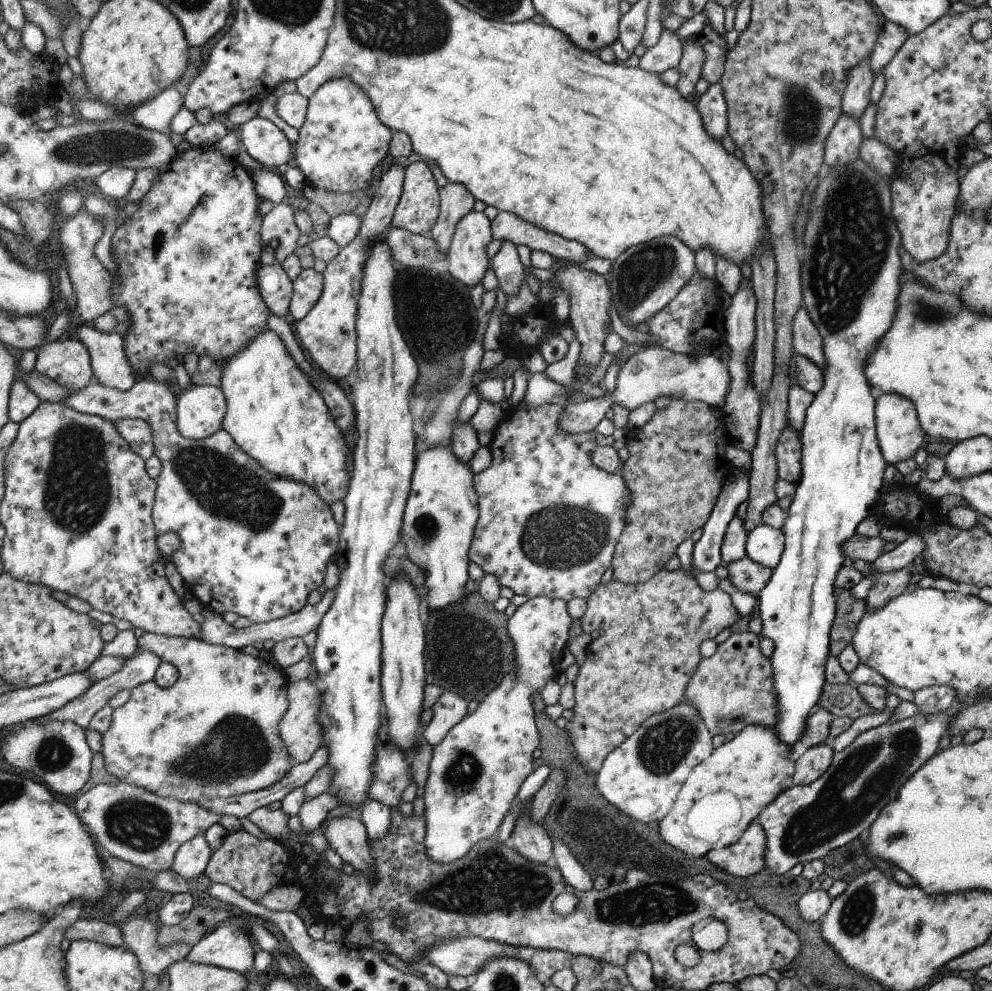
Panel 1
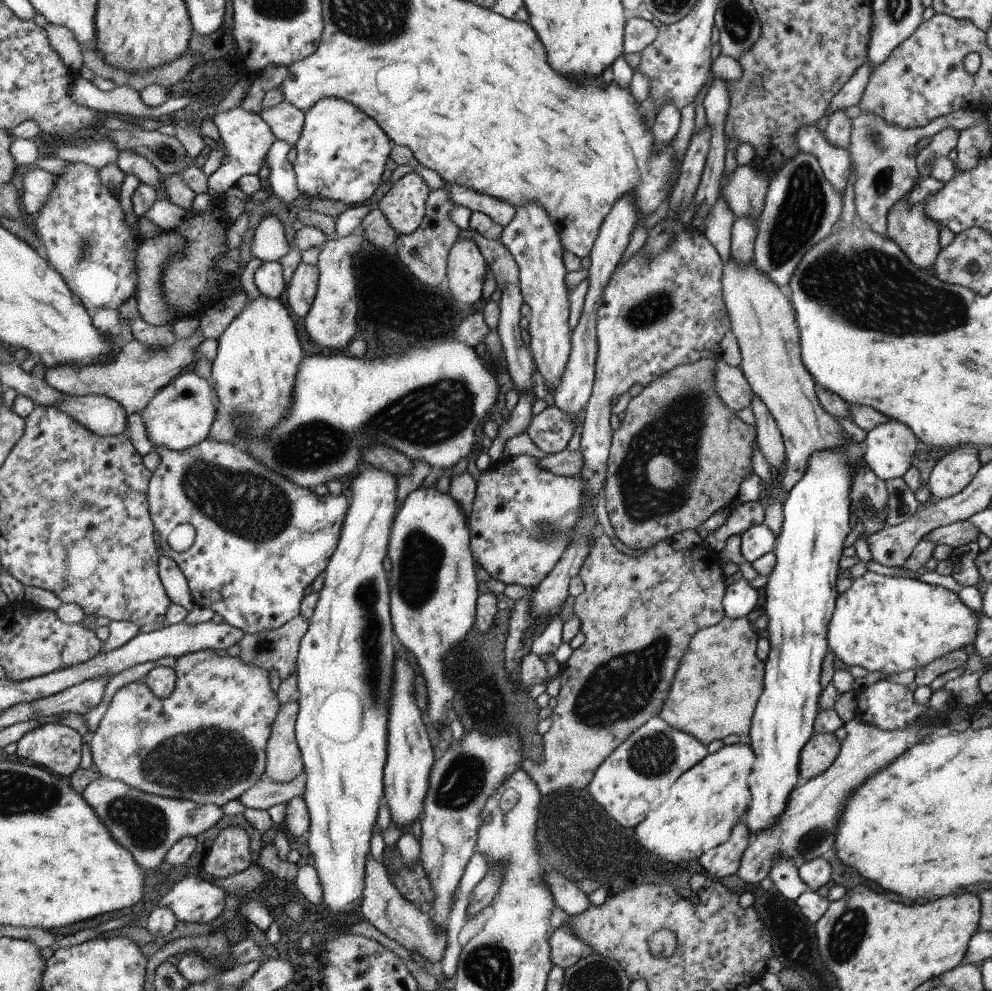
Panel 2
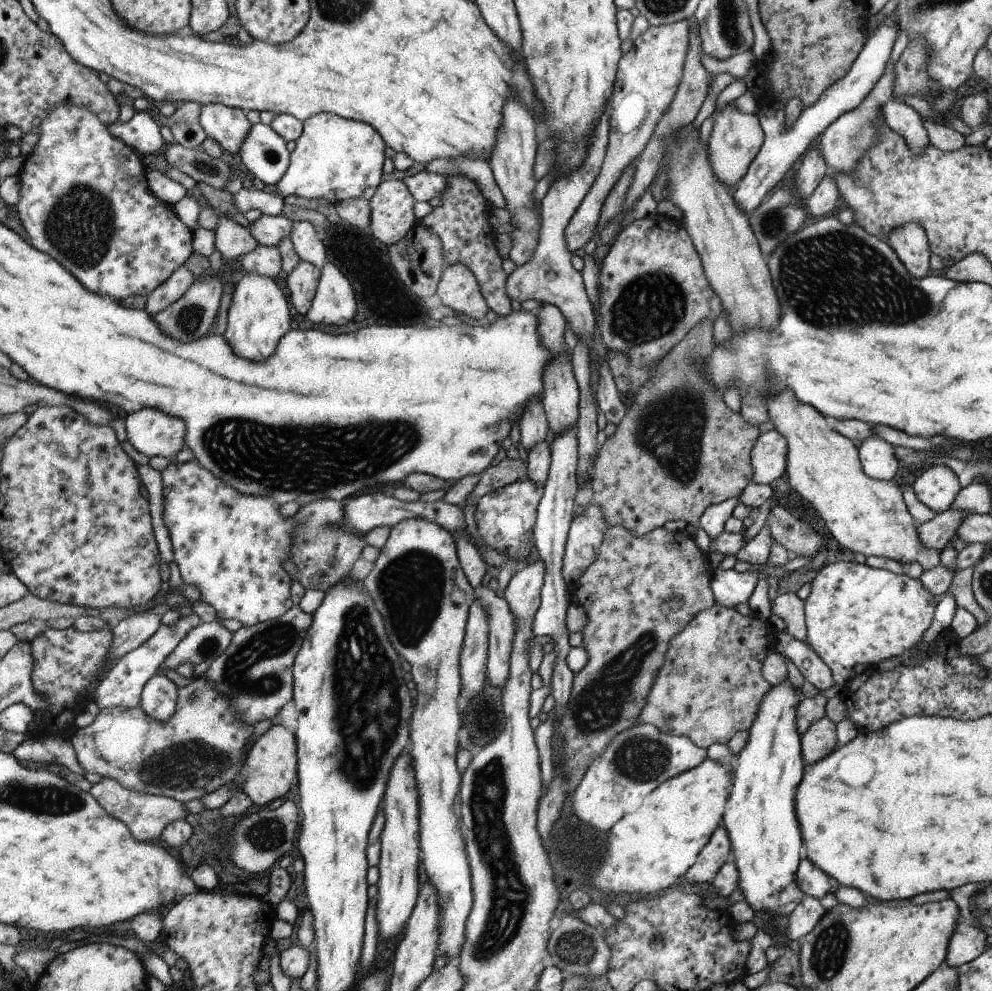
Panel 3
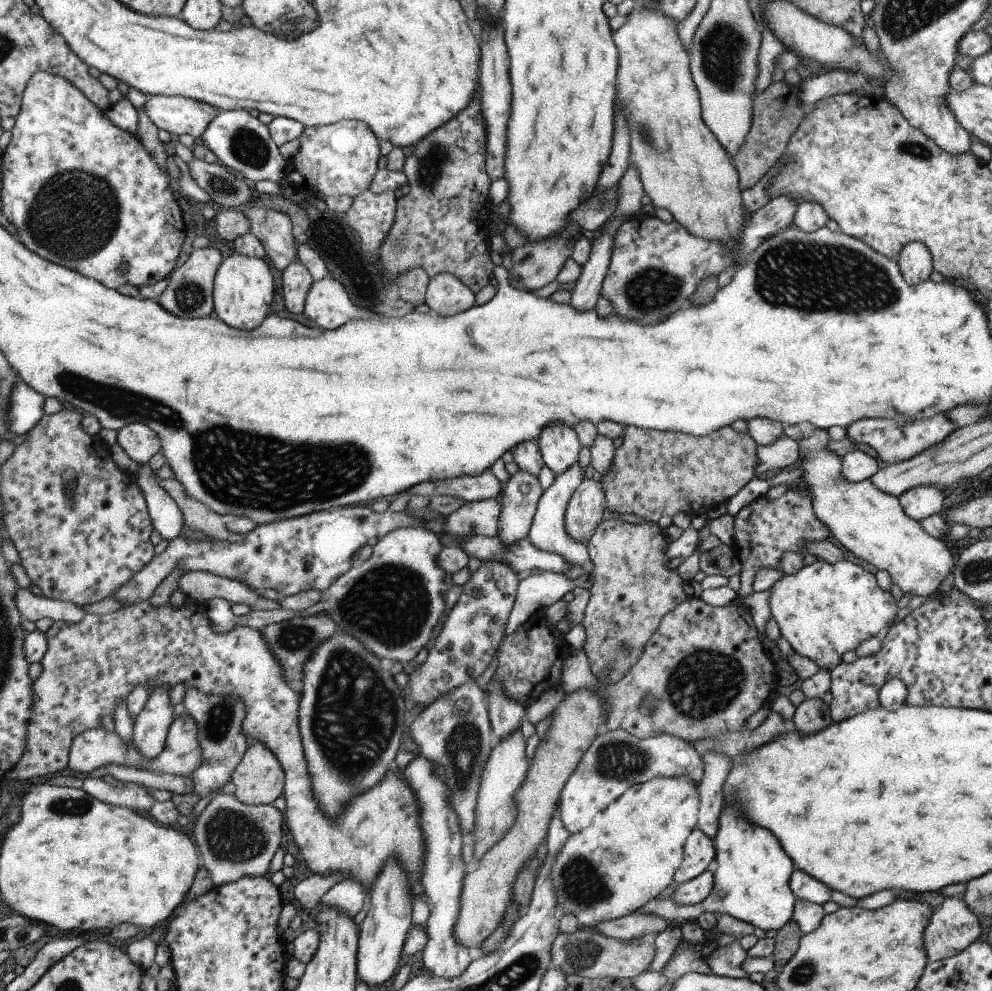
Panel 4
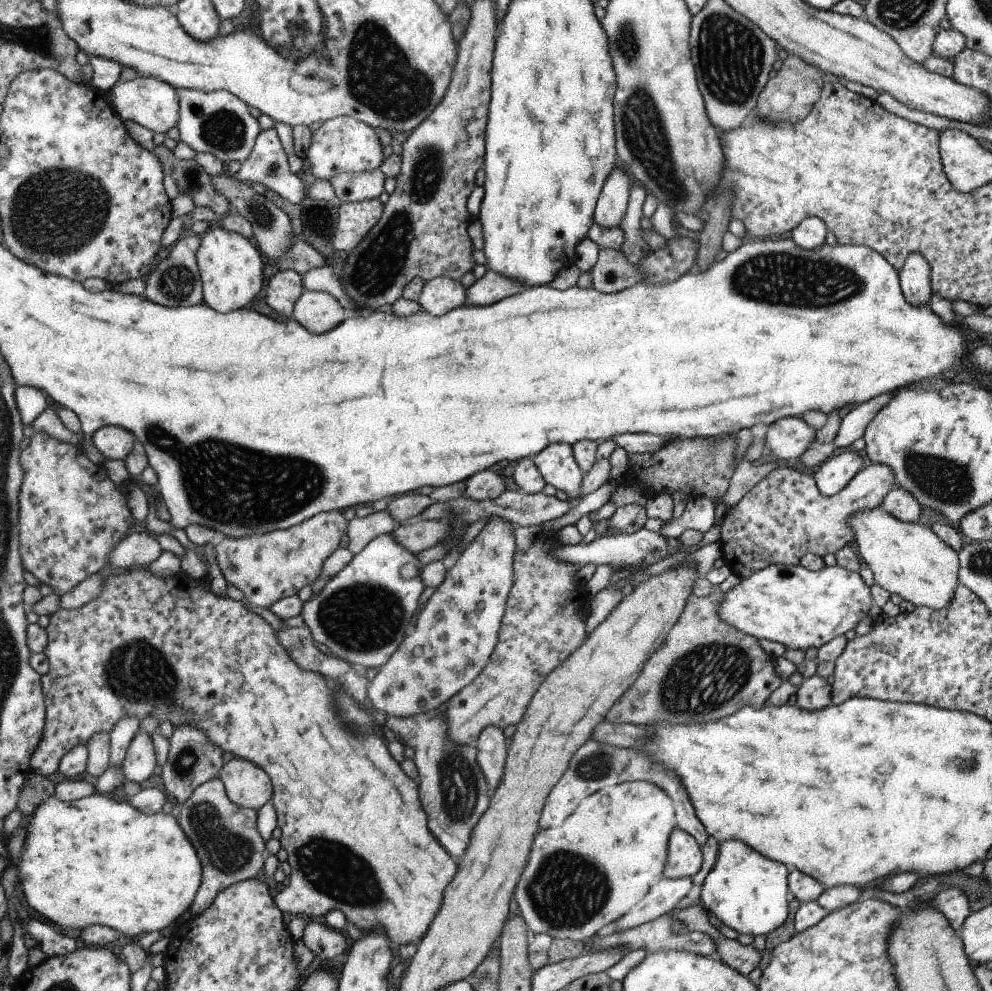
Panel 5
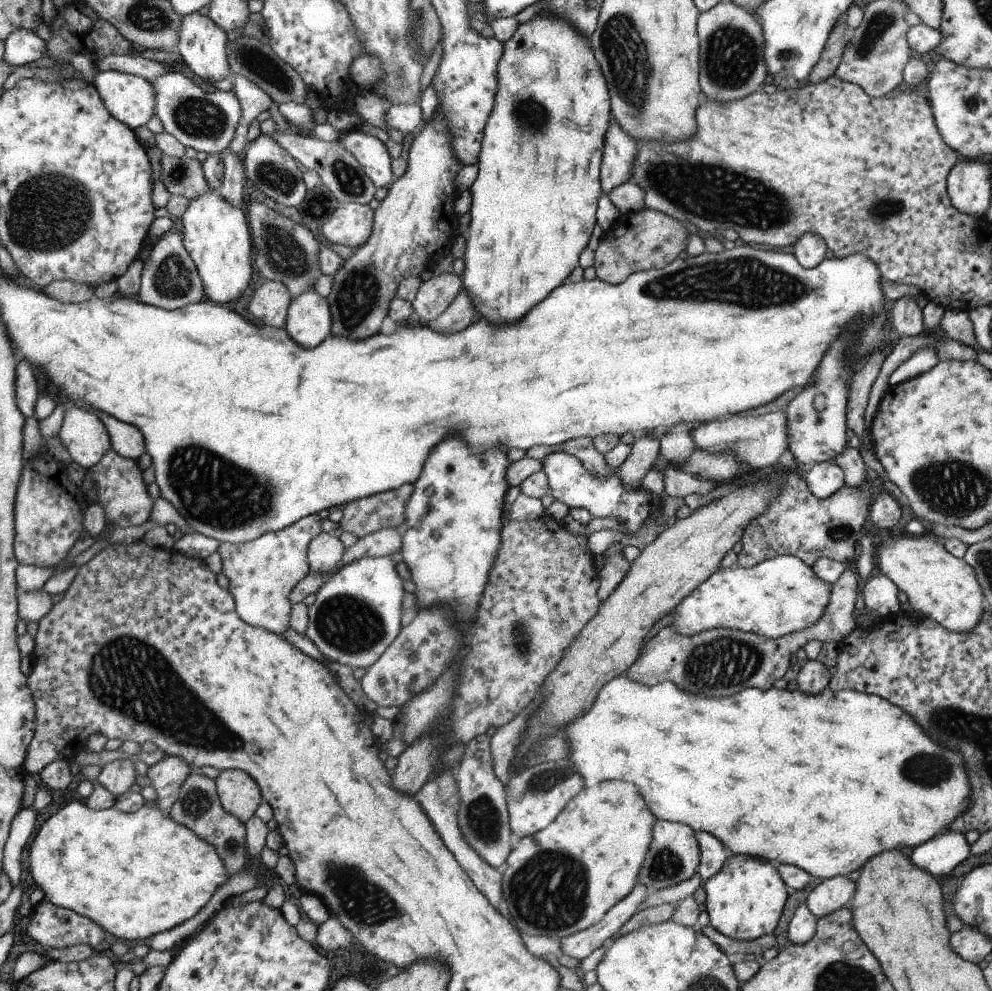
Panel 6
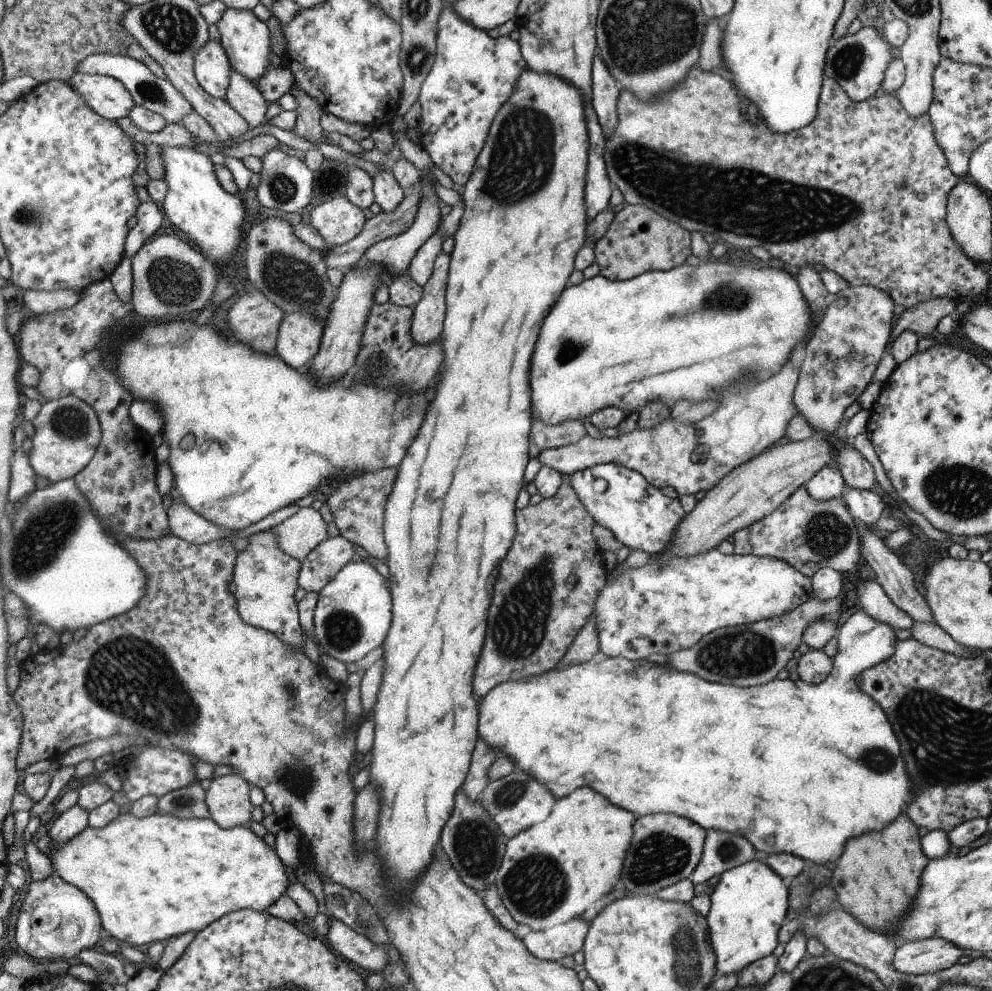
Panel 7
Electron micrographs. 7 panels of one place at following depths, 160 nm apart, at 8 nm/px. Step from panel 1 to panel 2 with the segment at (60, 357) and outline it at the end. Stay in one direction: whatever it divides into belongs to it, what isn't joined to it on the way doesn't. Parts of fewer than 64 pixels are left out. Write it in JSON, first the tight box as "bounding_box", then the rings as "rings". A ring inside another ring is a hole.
{"bounding_box":[43,334,202,416],"rings":[[[194,334],[190,340],[176,340],[174,346],[168,348],[168,350],[160,348],[158,352],[152,352],[146,346],[142,348],[142,344],[138,344],[132,338],[130,342],[120,346],[120,352],[112,360],[92,362],[92,364],[86,364],[86,366],[60,364],[60,366],[46,369],[43,376],[46,382],[66,395],[76,397],[102,395],[110,397],[119,402],[129,416],[132,412],[140,412],[145,409],[146,405],[154,398],[154,394],[192,362],[192,350],[198,346],[200,340],[202,340],[200,334]],[[142,352],[144,352],[144,360],[148,364],[142,364]]]}

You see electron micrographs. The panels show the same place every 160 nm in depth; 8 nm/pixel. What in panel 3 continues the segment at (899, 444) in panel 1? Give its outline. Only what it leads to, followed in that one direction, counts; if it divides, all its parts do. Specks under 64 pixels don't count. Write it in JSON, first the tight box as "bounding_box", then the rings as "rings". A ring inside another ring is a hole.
{"bounding_box":[859,434,898,481],"rings":[[[874,434],[859,446],[864,472],[873,479],[892,481],[898,472],[894,445]]]}

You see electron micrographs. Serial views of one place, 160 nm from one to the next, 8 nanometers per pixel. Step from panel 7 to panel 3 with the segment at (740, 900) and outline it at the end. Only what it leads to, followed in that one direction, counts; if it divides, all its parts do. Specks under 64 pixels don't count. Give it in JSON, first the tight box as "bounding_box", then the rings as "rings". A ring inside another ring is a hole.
{"bounding_box":[724,676,805,916],"rings":[[[788,676],[783,682],[772,685],[770,692],[762,702],[755,722],[749,730],[749,738],[738,756],[736,766],[736,788],[732,788],[732,800],[728,800],[728,816],[724,824],[732,832],[731,862],[737,864],[740,871],[739,888],[744,890],[746,900],[754,911],[770,911],[773,915],[790,916],[802,902],[805,894],[797,884],[800,850],[802,850],[802,832],[796,818],[796,792],[804,776],[802,762],[802,735],[798,732],[797,708],[804,698],[801,687],[790,683]]]}

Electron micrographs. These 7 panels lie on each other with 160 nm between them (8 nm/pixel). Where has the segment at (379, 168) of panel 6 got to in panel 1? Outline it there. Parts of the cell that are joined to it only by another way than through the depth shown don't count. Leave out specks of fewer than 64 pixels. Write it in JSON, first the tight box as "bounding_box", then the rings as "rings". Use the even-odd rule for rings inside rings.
{"bounding_box":[294,75,392,192],"rings":[[[346,75],[327,80],[318,91],[309,98],[304,124],[299,128],[299,137],[294,144],[294,159],[304,173],[306,184],[323,188],[330,192],[358,192],[367,189],[374,178],[374,168],[380,166],[382,158],[388,152],[392,132],[386,128],[372,106],[368,93]]]}

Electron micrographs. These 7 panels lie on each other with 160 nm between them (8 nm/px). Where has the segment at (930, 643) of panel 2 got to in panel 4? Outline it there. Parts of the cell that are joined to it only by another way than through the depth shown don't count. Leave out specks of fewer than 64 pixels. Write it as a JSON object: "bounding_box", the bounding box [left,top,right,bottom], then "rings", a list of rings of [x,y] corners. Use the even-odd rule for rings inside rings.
{"bounding_box":[769,559,900,673],"rings":[[[846,559],[832,564],[817,560],[810,566],[802,567],[796,574],[784,574],[769,590],[772,590],[771,618],[778,623],[781,636],[786,638],[796,653],[813,660],[820,670],[828,673],[843,662],[842,656],[846,652],[855,651],[864,640],[889,630],[900,610],[894,596],[883,589],[875,574]]]}

